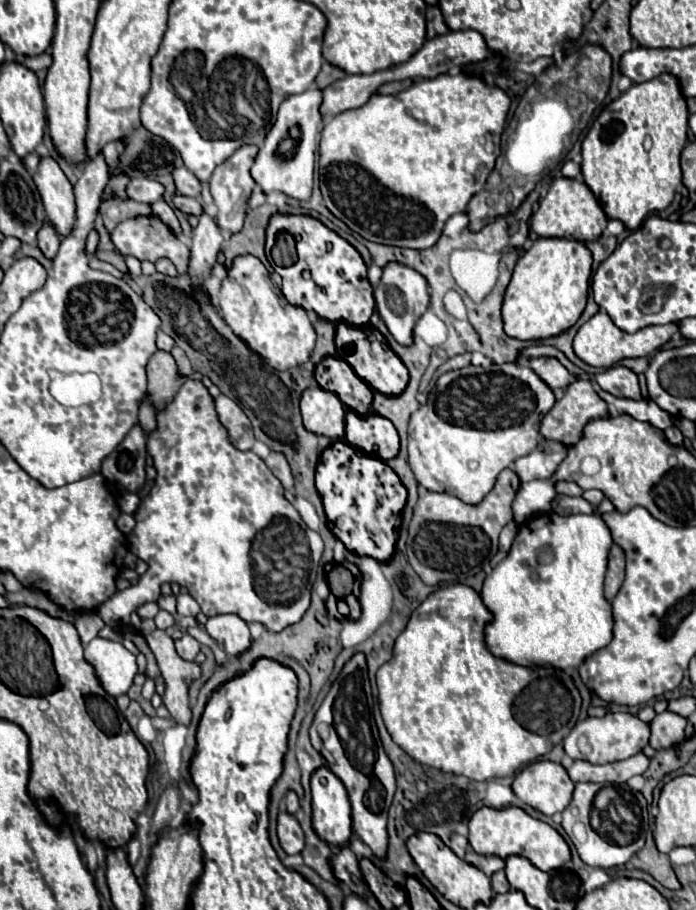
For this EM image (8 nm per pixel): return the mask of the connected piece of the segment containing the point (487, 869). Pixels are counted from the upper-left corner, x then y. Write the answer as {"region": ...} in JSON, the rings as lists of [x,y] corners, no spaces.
{"region":[[[467,848],[467,854],[465,854],[465,862],[473,864],[475,868],[483,870],[487,876],[495,874],[497,870],[503,870],[505,868],[505,860],[499,858],[499,856],[481,856],[477,852],[473,852],[471,848]]]}

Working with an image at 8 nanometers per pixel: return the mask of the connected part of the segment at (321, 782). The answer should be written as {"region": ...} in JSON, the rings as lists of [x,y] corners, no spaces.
{"region":[[[321,766],[311,776],[313,796],[313,830],[317,836],[337,848],[349,846],[351,832],[351,806],[343,782]]]}

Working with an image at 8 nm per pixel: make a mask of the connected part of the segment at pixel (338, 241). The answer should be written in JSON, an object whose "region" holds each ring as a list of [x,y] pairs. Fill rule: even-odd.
{"region":[[[275,214],[269,220],[266,230],[265,253],[271,261],[271,249],[275,244],[275,238],[279,234],[291,234],[297,242],[297,264],[289,268],[275,268],[275,272],[283,278],[281,290],[285,298],[293,306],[301,306],[303,310],[313,310],[321,320],[325,322],[345,322],[351,326],[367,326],[373,312],[375,312],[375,300],[373,300],[373,286],[367,280],[367,266],[361,260],[359,252],[341,236],[337,236],[327,226],[309,218],[309,216],[287,216],[287,214]],[[303,272],[309,272],[309,278],[303,278]]]}

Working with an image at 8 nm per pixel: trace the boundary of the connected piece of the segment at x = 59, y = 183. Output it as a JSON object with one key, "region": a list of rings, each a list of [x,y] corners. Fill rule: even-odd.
{"region":[[[49,156],[41,158],[33,180],[45,204],[49,224],[53,224],[61,236],[69,236],[69,232],[73,232],[73,220],[77,220],[71,182],[59,164]]]}

